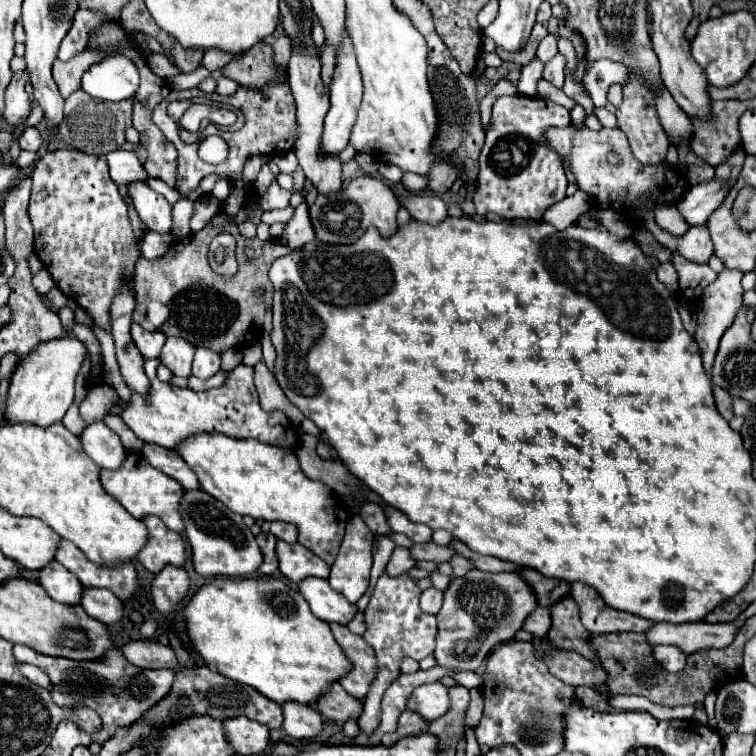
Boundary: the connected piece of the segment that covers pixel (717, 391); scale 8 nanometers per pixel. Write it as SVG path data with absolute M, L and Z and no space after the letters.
M713 386L713 398L715 398L715 406L719 410L719 414L725 418L725 420L731 420L733 414L731 414L731 396L721 390L719 386Z

